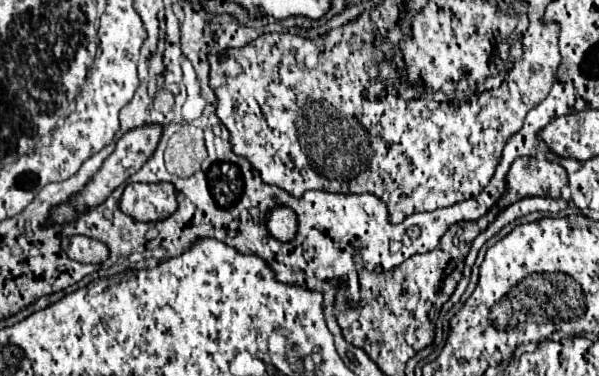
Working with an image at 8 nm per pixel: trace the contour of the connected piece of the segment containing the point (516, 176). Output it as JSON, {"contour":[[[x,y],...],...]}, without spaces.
{"contour":[[[544,156],[514,160],[506,174],[506,192],[482,218],[478,218],[478,220],[482,220],[482,230],[508,204],[512,204],[520,198],[526,198],[526,196],[558,198],[564,184],[566,184],[564,168],[548,162]]]}

